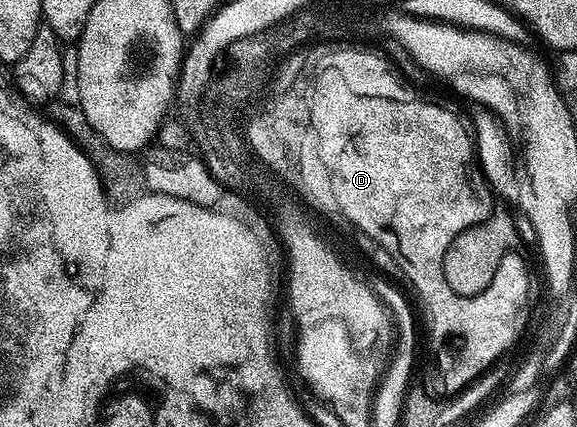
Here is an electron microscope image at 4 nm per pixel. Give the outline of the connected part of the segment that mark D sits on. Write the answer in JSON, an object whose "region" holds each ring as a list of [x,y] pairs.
{"region":[[[330,72],[327,76],[321,76],[318,79],[318,93],[314,96],[314,125],[316,126],[316,138],[322,139],[322,156],[324,158],[324,166],[332,174],[332,186],[338,191],[338,201],[343,210],[349,217],[370,232],[370,236],[378,236],[381,244],[386,244],[389,252],[394,252],[394,256],[398,260],[402,260],[402,269],[412,277],[412,283],[418,284],[420,290],[421,307],[426,307],[426,312],[430,315],[430,320],[434,323],[435,337],[451,336],[458,344],[462,344],[466,348],[469,356],[474,356],[475,362],[482,361],[483,358],[495,359],[496,352],[506,352],[510,348],[510,343],[518,336],[518,311],[526,304],[526,295],[530,292],[532,284],[531,273],[528,272],[522,276],[523,261],[507,258],[503,261],[502,266],[495,272],[491,284],[486,290],[474,297],[457,296],[448,288],[448,284],[442,277],[442,263],[444,262],[445,251],[453,239],[456,238],[464,230],[469,227],[476,226],[477,223],[484,222],[491,213],[492,189],[486,183],[485,176],[481,171],[474,170],[474,173],[466,172],[476,160],[476,144],[472,139],[471,133],[464,125],[458,121],[458,116],[454,112],[449,112],[446,108],[441,108],[438,104],[430,104],[422,99],[418,104],[386,104],[386,100],[365,100],[363,96],[353,96],[346,84],[342,84],[342,76],[338,76],[338,72]]]}

